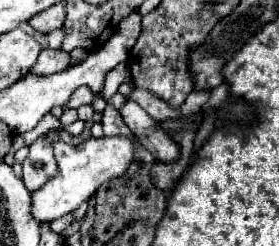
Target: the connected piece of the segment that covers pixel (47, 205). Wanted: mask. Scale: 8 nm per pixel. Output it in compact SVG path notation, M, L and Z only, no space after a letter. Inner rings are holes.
M57 131L49 133L47 139L51 139L51 143L53 143L59 169L43 187L39 187L37 191L31 193L31 217L39 225L75 211L107 179L123 175L123 171L129 167L129 163L133 159L133 139L121 139L121 137L95 139L95 137L91 137L83 143L79 143L77 147L61 143L57 139Z

